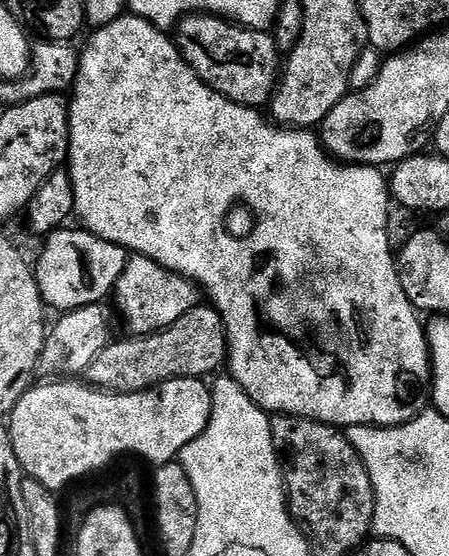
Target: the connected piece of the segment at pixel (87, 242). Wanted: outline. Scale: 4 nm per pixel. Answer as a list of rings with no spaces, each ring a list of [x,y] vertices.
[[[62,227],[44,238],[41,254],[35,261],[35,276],[41,299],[50,310],[68,311],[100,305],[117,288],[119,275],[127,260],[127,251],[122,245],[104,241],[84,227]]]

